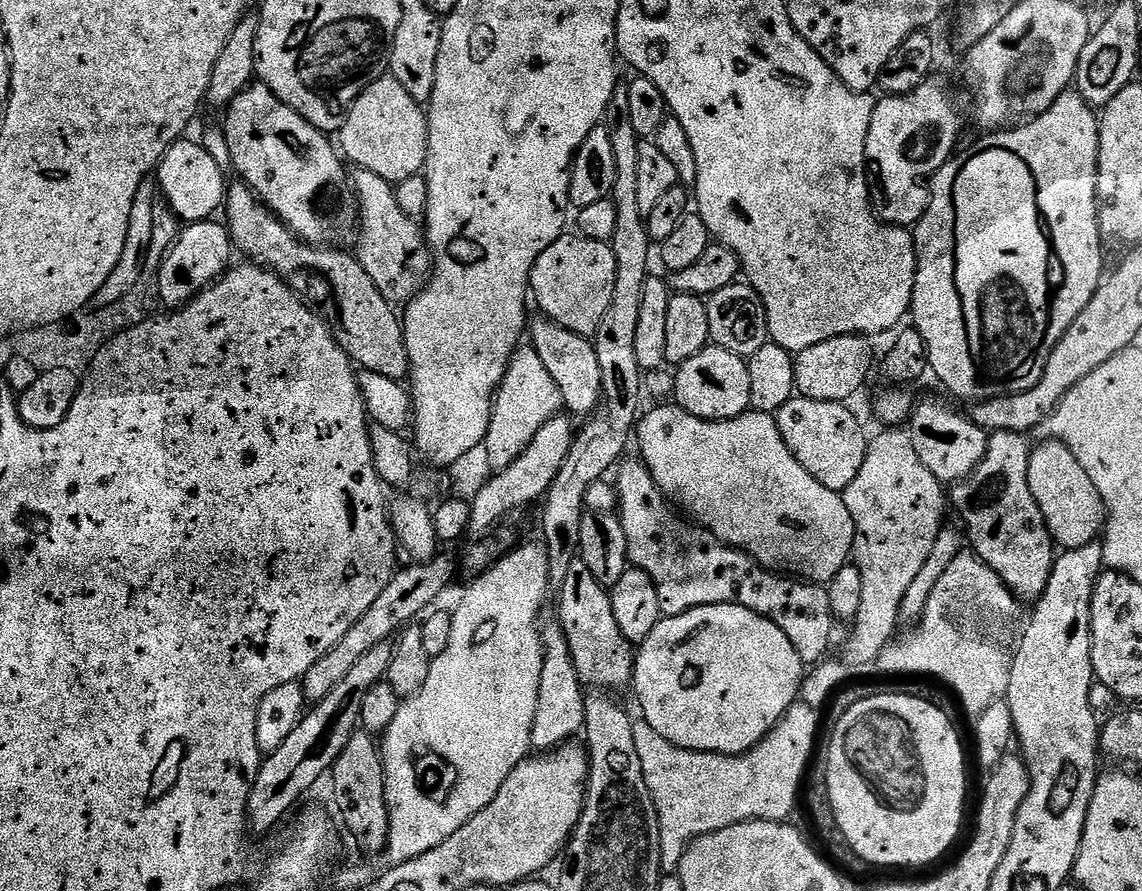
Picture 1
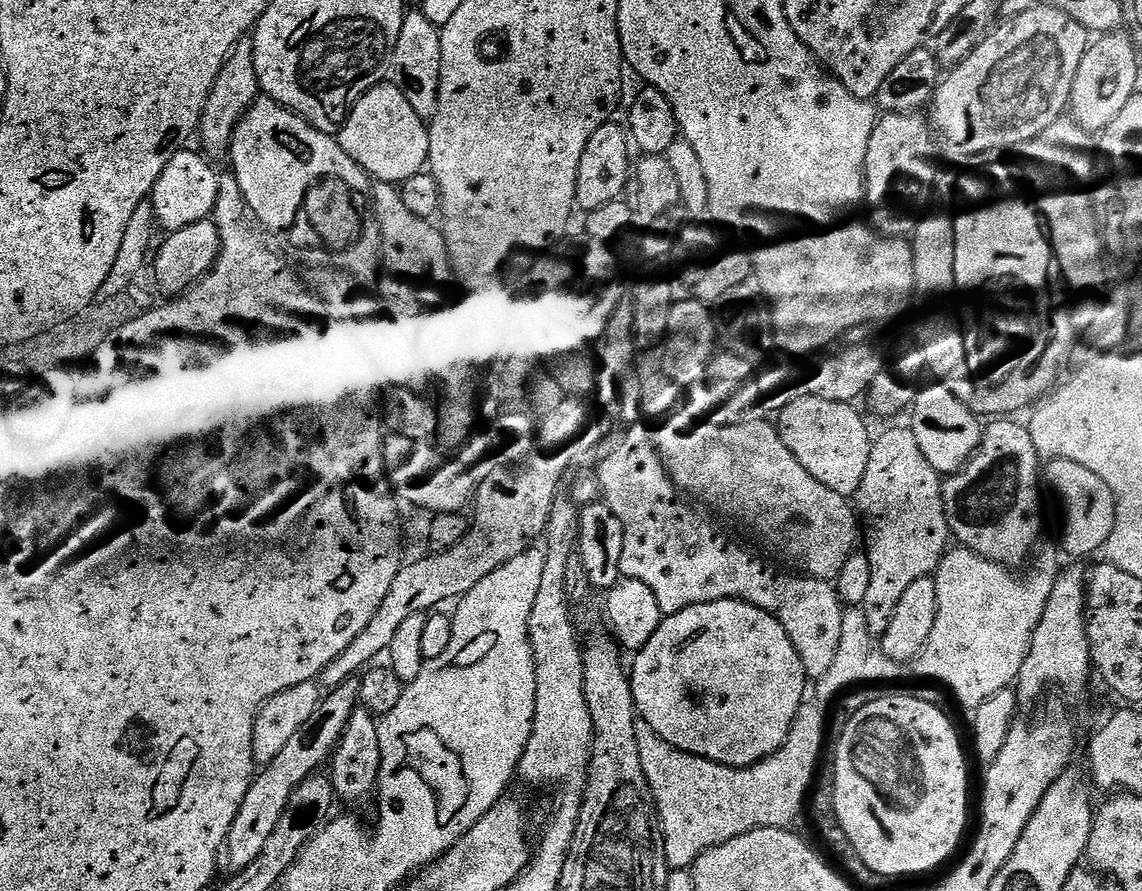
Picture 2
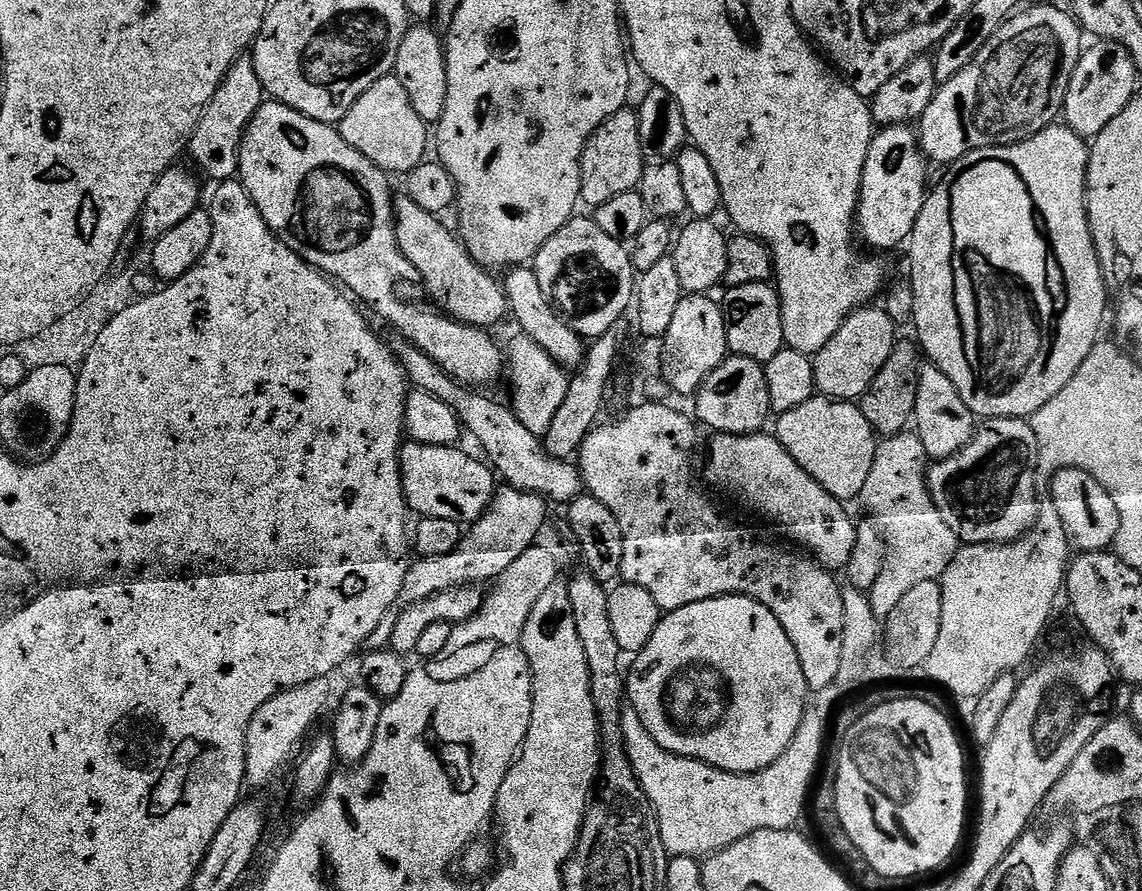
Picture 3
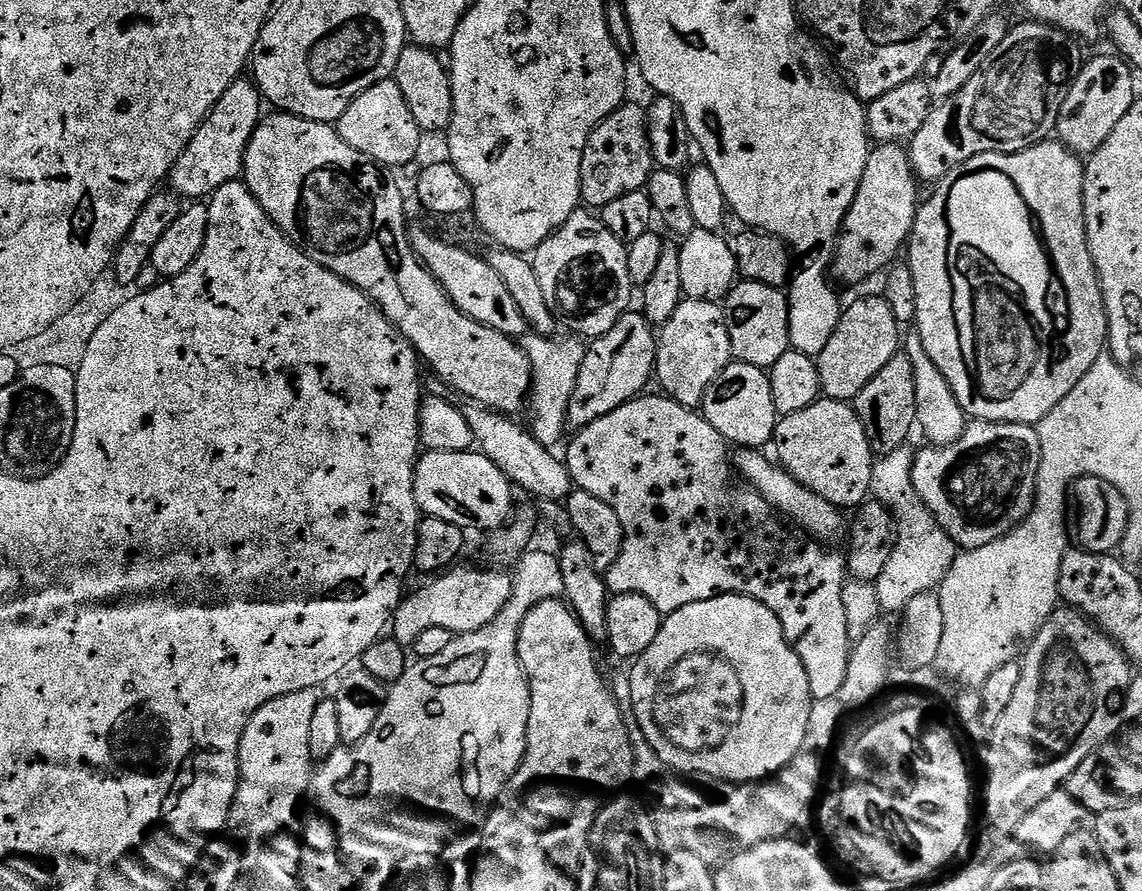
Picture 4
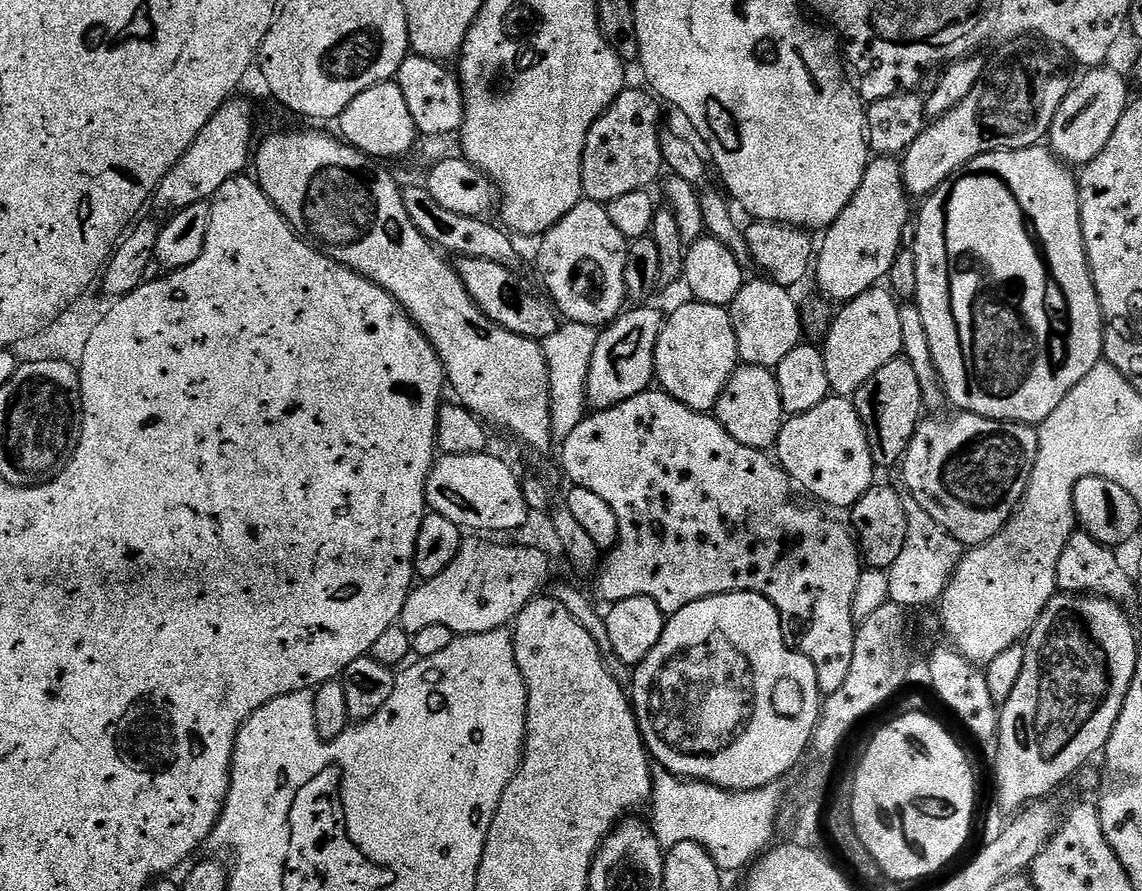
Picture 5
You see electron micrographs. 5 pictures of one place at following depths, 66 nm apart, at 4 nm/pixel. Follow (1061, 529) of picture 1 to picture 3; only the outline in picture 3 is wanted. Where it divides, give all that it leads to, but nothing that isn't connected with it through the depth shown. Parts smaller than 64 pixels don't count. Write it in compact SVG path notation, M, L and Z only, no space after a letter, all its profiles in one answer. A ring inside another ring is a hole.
M1063 468L1051 477L1052 500L1054 511L1064 523L1064 530L1069 541L1080 547L1081 553L1103 552L1113 547L1116 535L1122 531L1118 506L1114 506L1114 498L1100 485L1099 479L1091 472L1083 472L1080 468Z

